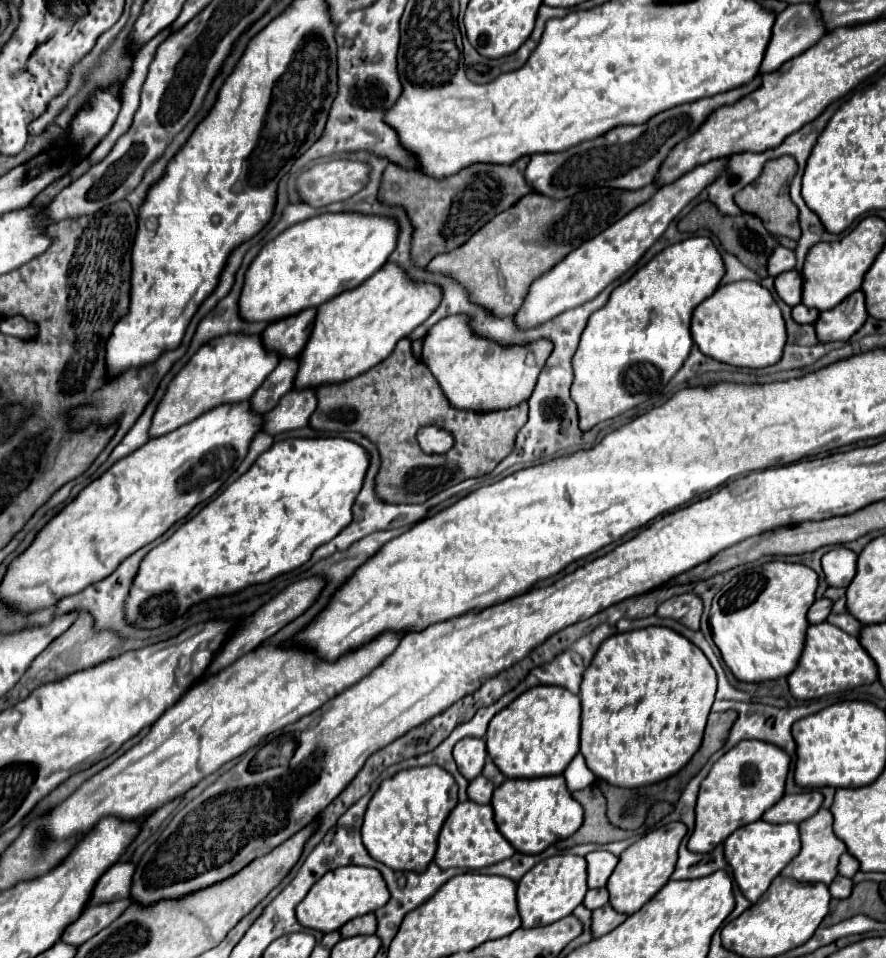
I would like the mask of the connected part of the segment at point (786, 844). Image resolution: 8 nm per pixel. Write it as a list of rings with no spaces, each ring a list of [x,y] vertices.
[[[760,819],[756,823],[736,829],[724,841],[724,857],[732,867],[732,877],[750,903],[756,903],[764,895],[772,879],[788,865],[788,861],[792,861],[792,857],[796,857],[798,851],[800,851],[800,835],[798,825],[794,823],[772,825]]]

